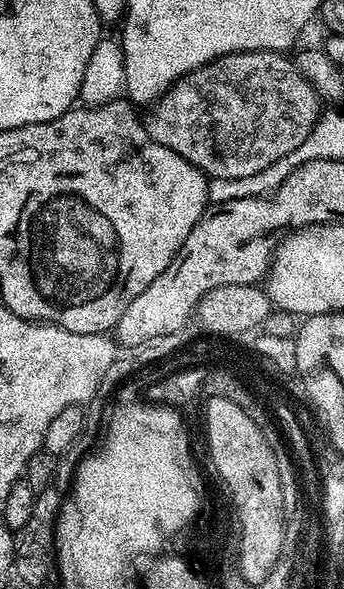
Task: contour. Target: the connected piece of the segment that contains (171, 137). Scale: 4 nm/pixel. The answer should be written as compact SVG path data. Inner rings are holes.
M253 50L245 53L231 53L221 58L216 58L209 65L202 66L201 69L194 70L193 73L187 74L181 78L160 98L154 107L155 114L147 120L147 131L153 137L153 140L159 144L164 144L173 152L177 152L185 160L189 160L191 164L202 171L210 179L240 179L246 176L259 175L261 171L265 171L279 159L283 159L289 152L305 140L309 136L309 132L316 124L316 120L322 113L323 106L319 94L311 84L294 66L294 61L289 59L284 53L274 50Z

